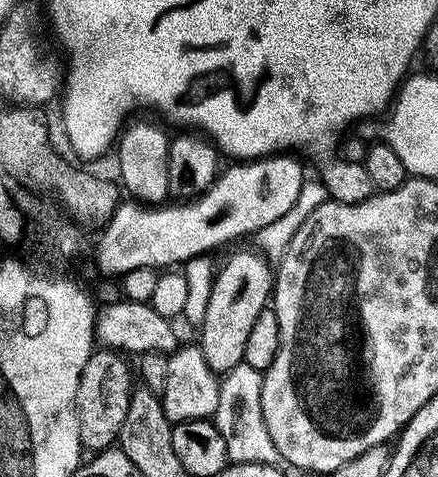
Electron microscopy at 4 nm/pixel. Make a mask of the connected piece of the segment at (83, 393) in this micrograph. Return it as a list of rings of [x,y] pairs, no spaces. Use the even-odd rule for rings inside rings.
[[[95,350],[91,352],[84,370],[80,374],[80,386],[76,392],[78,407],[78,425],[83,449],[97,454],[113,445],[120,434],[120,426],[124,426],[124,418],[128,414],[128,404],[136,387],[136,372],[130,369],[127,357],[118,350]]]

